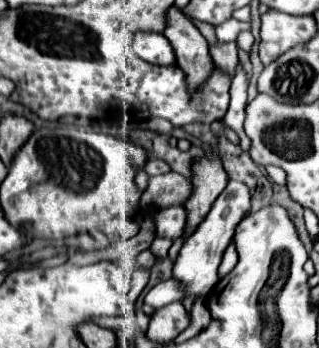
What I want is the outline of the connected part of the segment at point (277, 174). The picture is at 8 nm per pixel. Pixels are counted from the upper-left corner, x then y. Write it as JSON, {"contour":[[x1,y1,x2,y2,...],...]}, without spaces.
{"contour":[[267,165,265,171,267,171,267,175,269,175,269,179,271,179,273,183,277,183,277,185,285,185,285,183,287,183,287,175,285,175,285,171,283,171,281,167]]}

